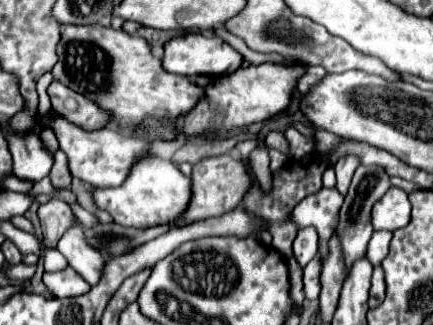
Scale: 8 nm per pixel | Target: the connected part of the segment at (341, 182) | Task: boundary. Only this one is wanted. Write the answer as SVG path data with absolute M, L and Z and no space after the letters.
M347 154L347 156L341 156L335 164L335 172L337 172L337 188L339 192L347 194L347 188L349 188L349 182L353 178L353 172L355 168L359 166L359 158L355 154Z

